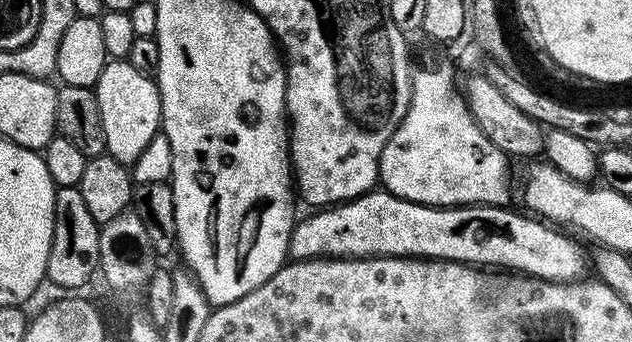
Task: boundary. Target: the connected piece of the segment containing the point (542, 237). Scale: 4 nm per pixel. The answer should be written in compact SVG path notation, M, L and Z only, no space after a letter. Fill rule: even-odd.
M376 188L345 203L319 209L302 221L299 219L293 225L289 257L293 261L424 257L523 273L550 282L573 282L585 277L586 252L574 239L531 215L511 210L499 206L428 206ZM490 224L506 224L506 231Z

